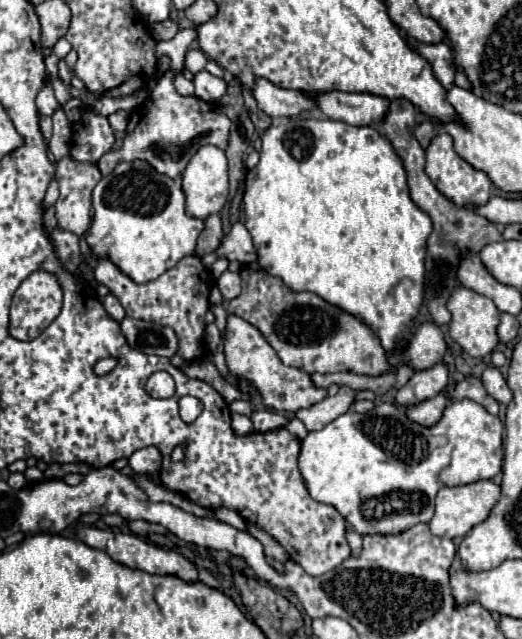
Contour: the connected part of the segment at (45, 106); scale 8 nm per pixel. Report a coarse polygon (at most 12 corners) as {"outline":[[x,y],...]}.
{"outline":[[50,82],[38,94],[36,104],[42,116],[60,110]]}

